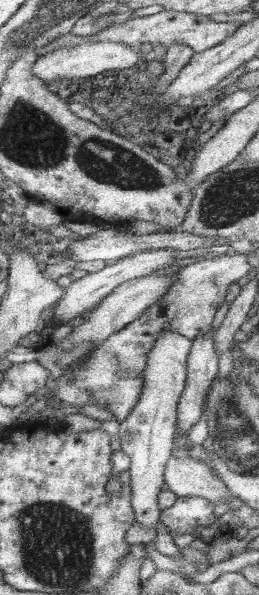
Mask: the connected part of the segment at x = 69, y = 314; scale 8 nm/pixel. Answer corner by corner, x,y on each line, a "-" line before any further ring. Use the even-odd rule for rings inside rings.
173,249
150,250
139,253
134,257
127,257
114,265
105,266
96,273
87,274
66,287
66,295
57,303
53,320
67,326
69,322
80,316
84,311
91,310
91,308
95,308
99,303
103,302
110,294
115,292
115,289
129,281
152,275
159,269
171,267
174,261
180,263

